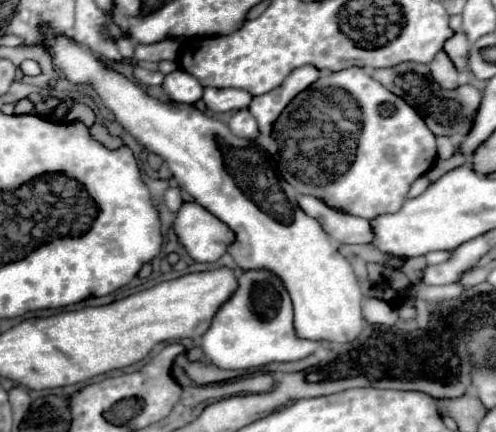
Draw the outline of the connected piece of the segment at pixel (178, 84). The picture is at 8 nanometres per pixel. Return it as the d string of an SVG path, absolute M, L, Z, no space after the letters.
M182 69L168 73L162 81L162 89L174 103L196 103L202 97L202 85Z

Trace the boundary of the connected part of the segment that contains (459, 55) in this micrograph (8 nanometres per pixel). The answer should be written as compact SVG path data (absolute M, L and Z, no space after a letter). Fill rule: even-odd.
M456 33L454 37L450 37L444 45L444 51L448 53L448 57L452 59L452 63L456 65L458 71L464 71L468 67L468 51L470 51L470 43L466 39L464 33Z

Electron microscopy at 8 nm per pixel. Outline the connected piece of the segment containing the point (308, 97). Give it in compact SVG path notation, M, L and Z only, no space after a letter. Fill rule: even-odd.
M350 67L338 73L324 75L312 85L312 89L308 87L306 91L296 95L276 119L272 139L272 143L276 145L274 155L278 171L300 195L318 197L336 211L364 219L376 219L384 213L396 213L406 201L410 185L436 161L436 137L424 125L424 119L404 99L396 97L394 93L384 89L384 85L374 81L362 67ZM328 89L348 89L348 93L354 93L352 97L358 95L356 103L352 103L350 95L346 95L344 91L338 91L338 97L322 99L320 93L328 95ZM312 91L318 91L316 99L312 99ZM380 127L382 137L368 141L366 137L378 135Z

